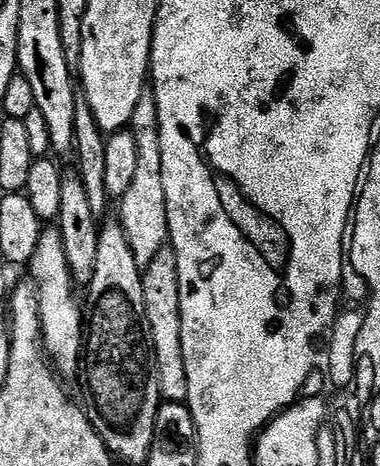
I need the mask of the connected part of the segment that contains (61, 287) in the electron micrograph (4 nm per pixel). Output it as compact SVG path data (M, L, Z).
M49 226L42 231L33 259L27 265L27 271L33 275L31 280L37 289L41 342L45 345L48 359L62 377L69 375L72 377L81 358L83 312L79 307L79 296L73 293L75 291L73 275L67 266L67 256L63 254L61 233L56 227Z

